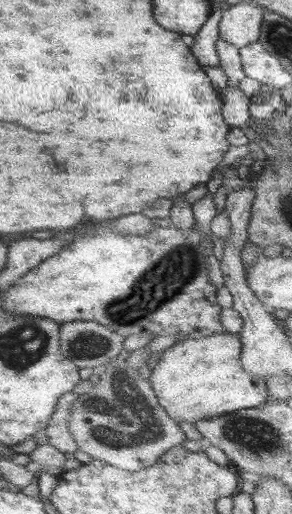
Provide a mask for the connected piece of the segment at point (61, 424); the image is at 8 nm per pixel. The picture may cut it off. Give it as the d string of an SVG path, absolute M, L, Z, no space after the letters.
M73 392L62 396L51 422L45 428L46 433L49 435L50 444L64 453L73 453L79 449L78 442L70 429L70 418L77 398L79 398L79 395Z

